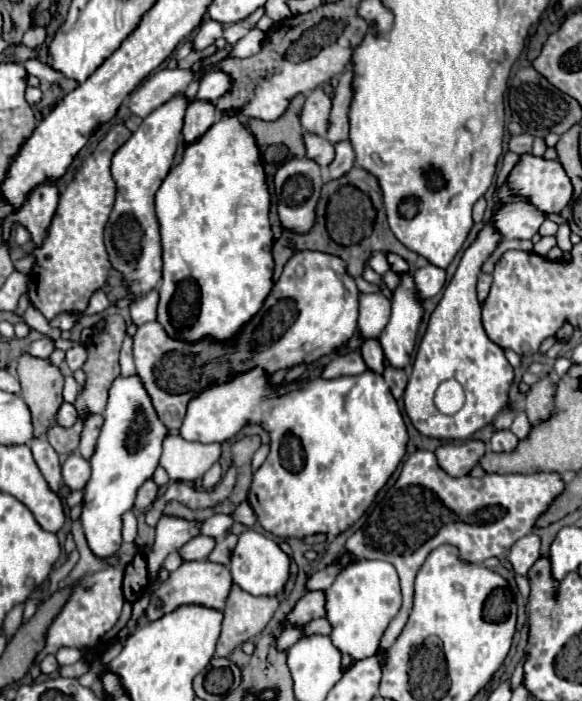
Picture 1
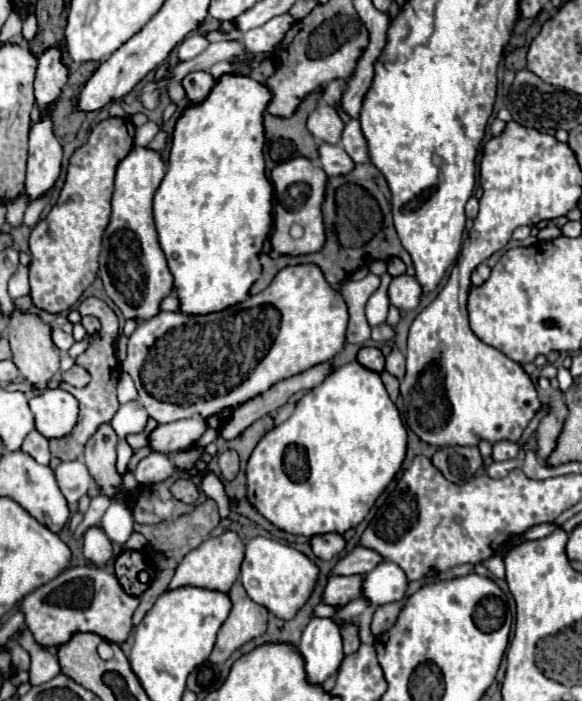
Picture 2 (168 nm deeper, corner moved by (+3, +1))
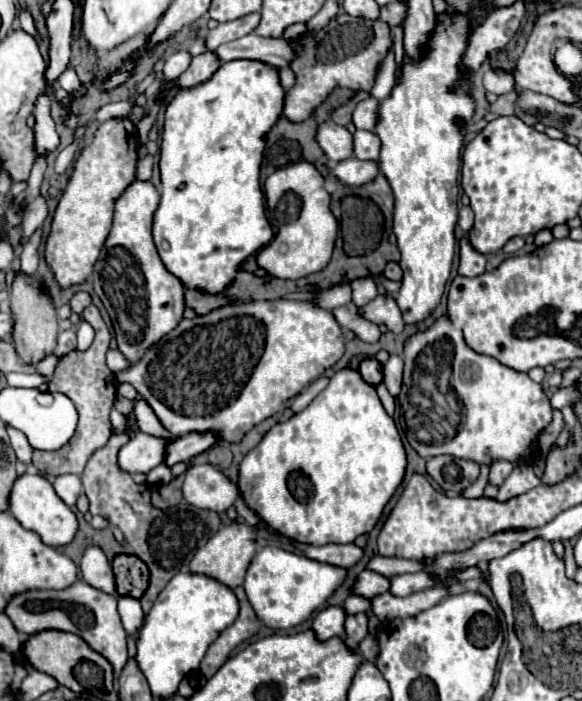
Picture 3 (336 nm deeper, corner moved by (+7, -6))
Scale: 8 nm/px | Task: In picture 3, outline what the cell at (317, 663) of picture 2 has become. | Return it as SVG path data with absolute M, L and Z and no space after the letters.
M327 607L313 619L313 631L319 641L327 641L335 635L343 633L345 623L345 611L343 607Z

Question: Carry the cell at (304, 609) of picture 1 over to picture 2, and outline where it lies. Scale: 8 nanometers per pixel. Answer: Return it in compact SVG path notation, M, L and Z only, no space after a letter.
M331 576L325 592L323 602L331 606L345 606L351 600L361 598L363 594L363 576Z

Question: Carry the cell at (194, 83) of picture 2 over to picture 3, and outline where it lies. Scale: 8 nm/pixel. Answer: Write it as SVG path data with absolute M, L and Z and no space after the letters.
M211 51L203 53L203 55L197 55L197 57L193 57L189 69L175 79L175 87L191 89L195 85L201 85L201 83L211 79L211 75L219 69L219 65L221 63L217 61L217 57Z

